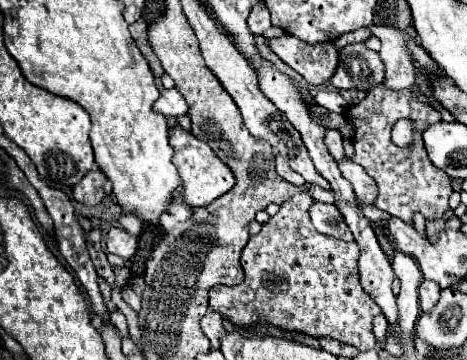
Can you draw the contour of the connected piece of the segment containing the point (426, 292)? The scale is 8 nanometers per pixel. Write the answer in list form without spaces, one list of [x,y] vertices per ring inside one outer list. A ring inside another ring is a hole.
[[[424,280],[420,284],[420,308],[424,312],[428,312],[432,306],[436,306],[438,298],[440,298],[440,286],[436,282]]]

